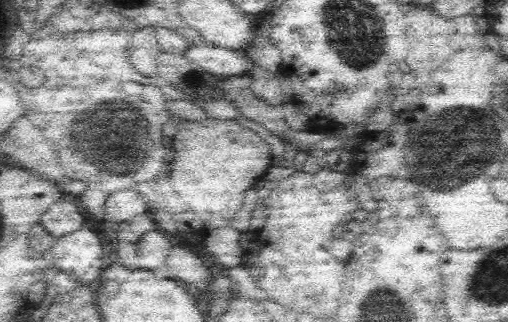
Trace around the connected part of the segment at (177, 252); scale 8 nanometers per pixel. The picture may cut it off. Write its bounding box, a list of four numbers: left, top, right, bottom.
[167,246,211,288]

